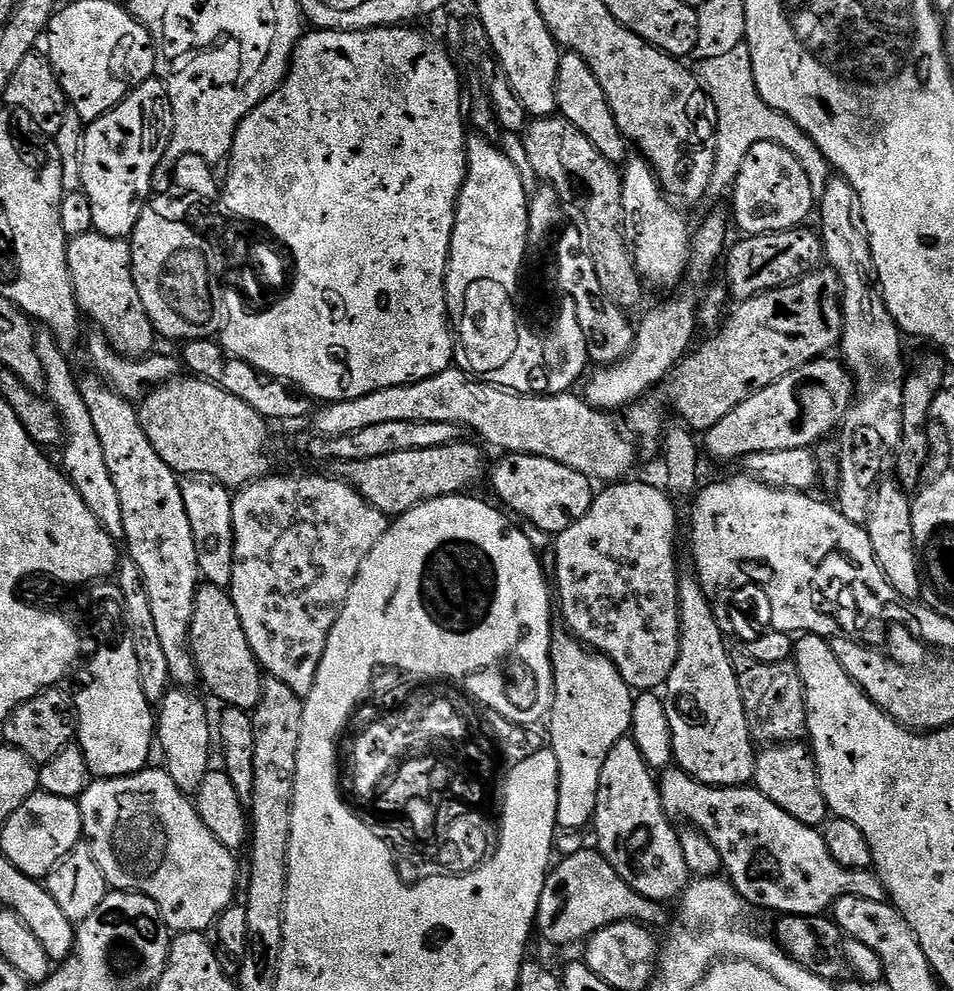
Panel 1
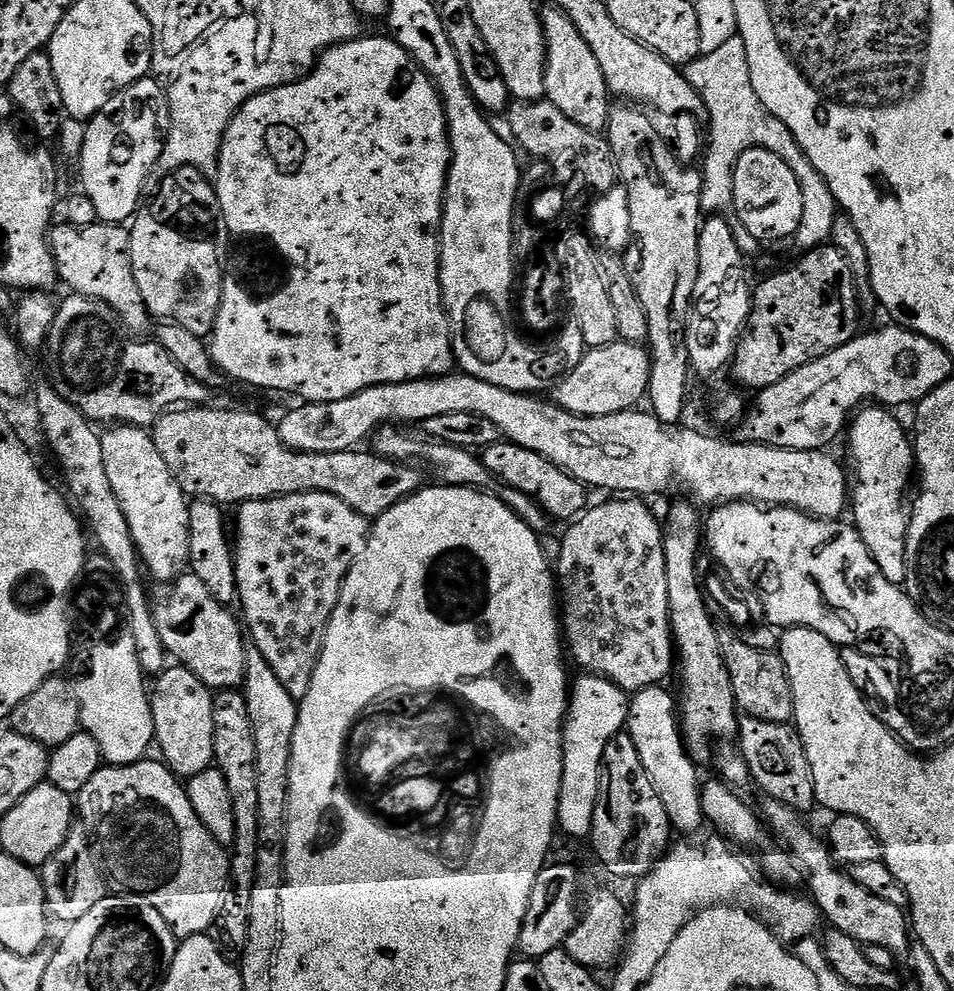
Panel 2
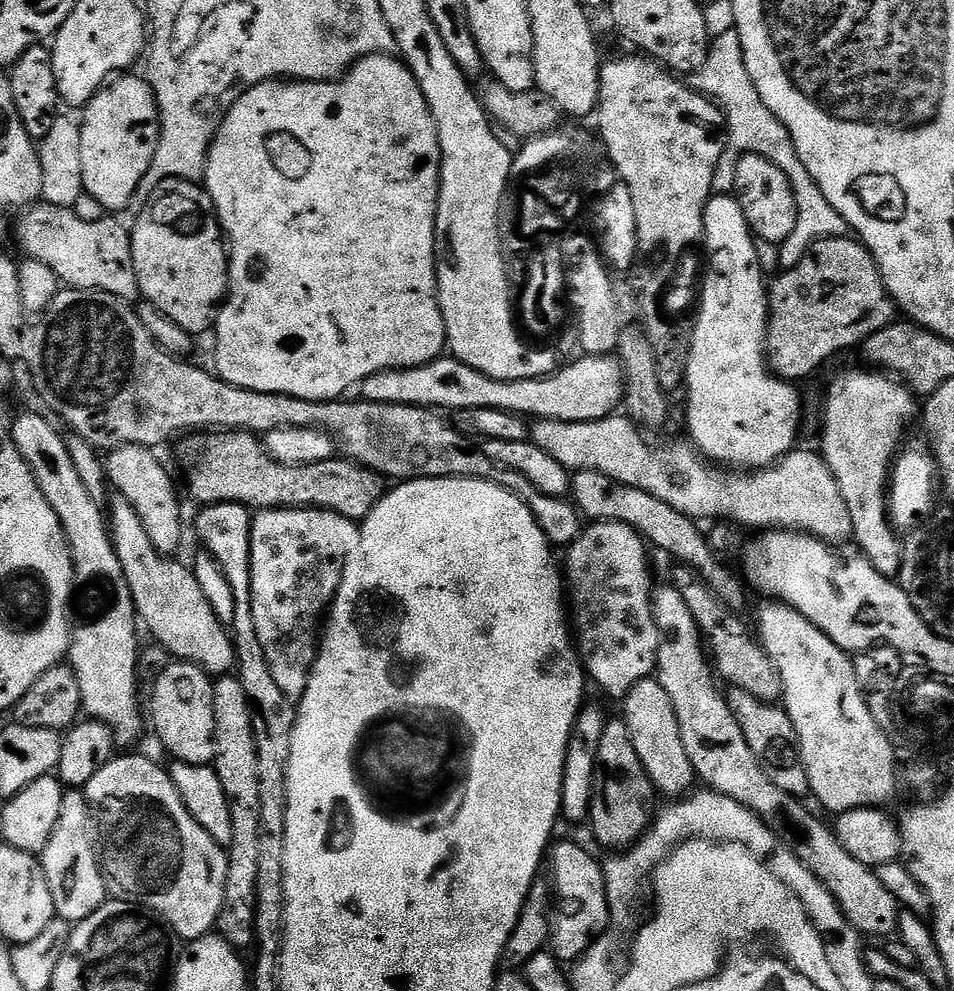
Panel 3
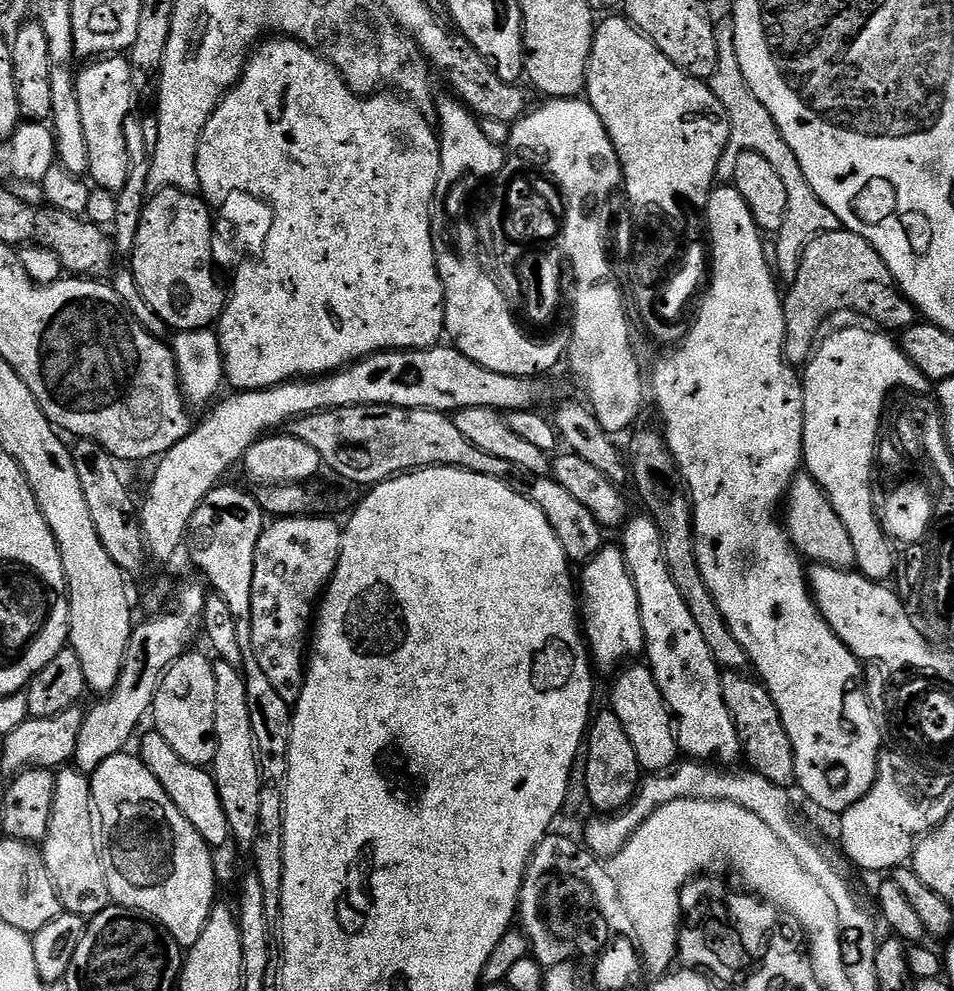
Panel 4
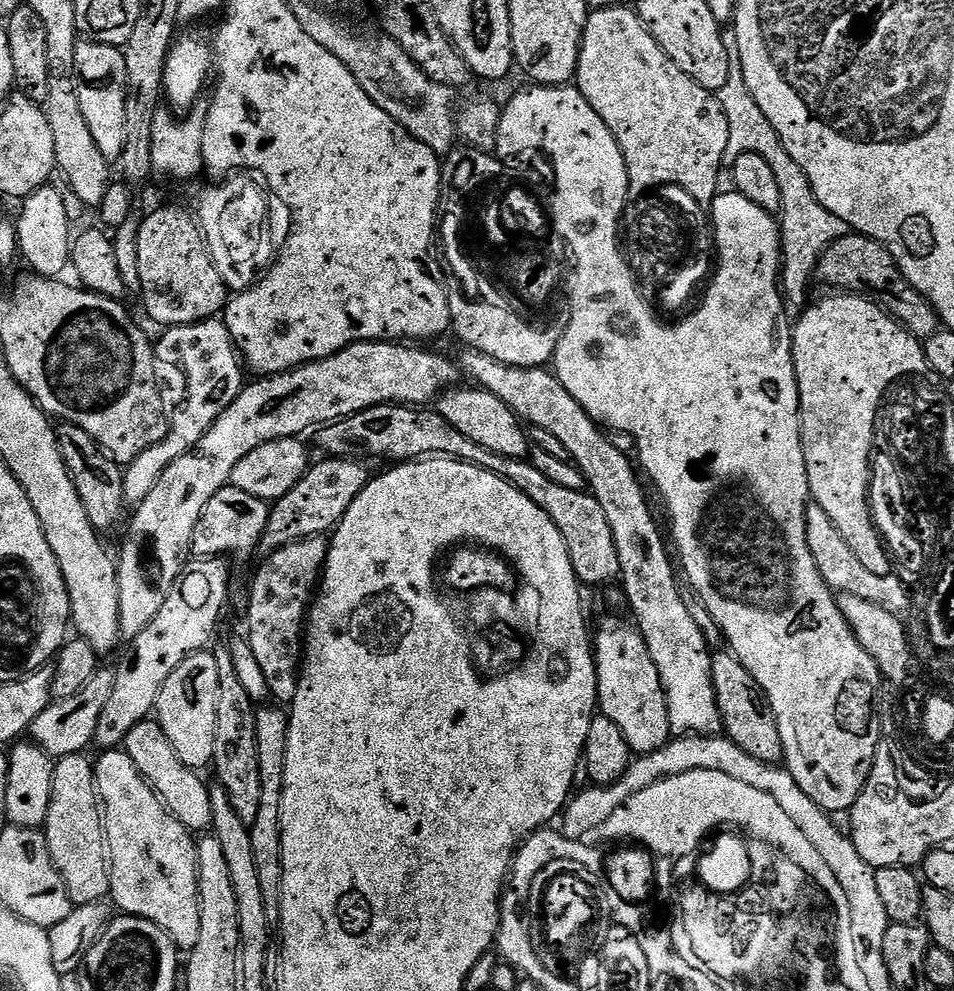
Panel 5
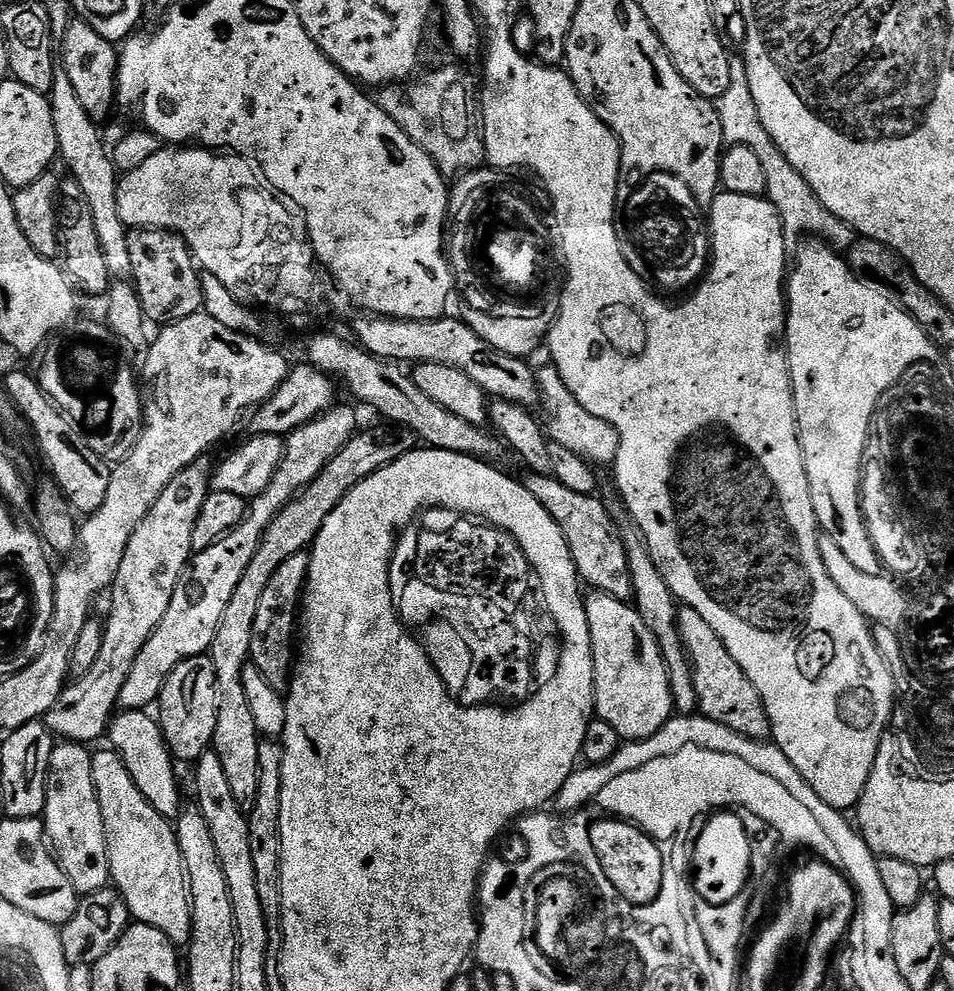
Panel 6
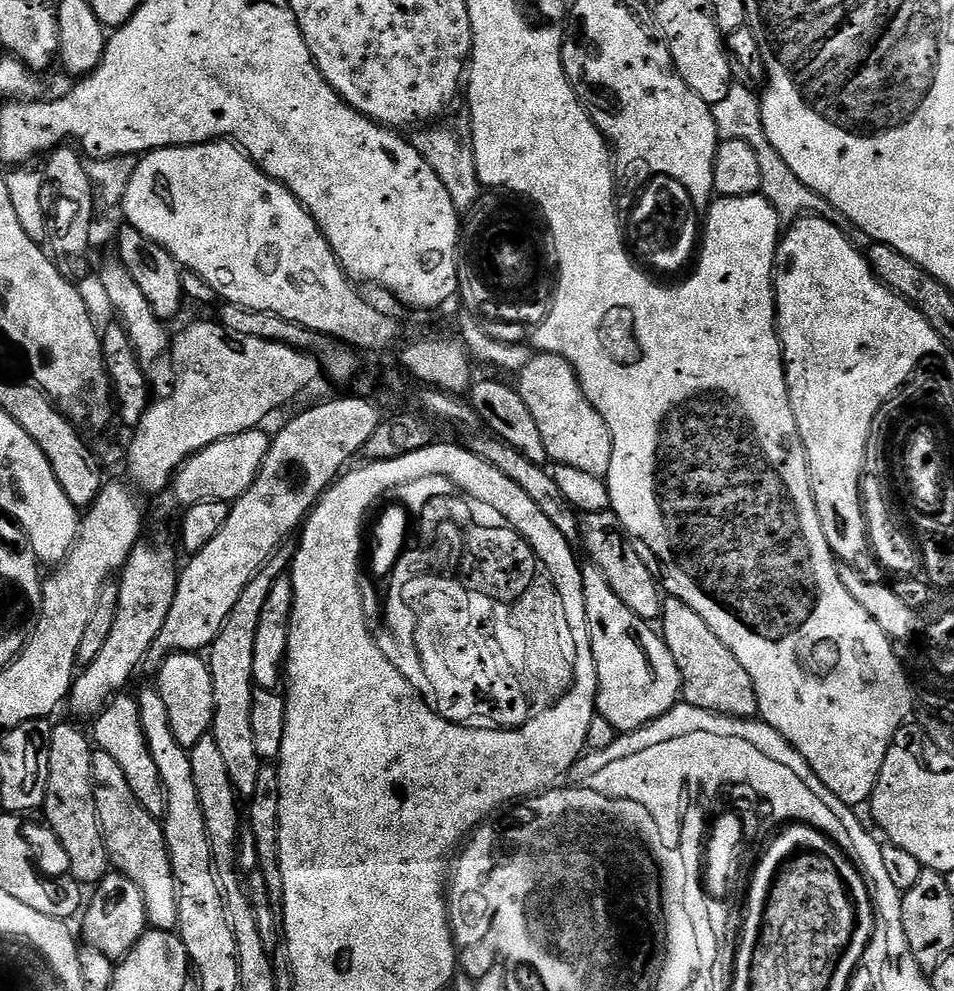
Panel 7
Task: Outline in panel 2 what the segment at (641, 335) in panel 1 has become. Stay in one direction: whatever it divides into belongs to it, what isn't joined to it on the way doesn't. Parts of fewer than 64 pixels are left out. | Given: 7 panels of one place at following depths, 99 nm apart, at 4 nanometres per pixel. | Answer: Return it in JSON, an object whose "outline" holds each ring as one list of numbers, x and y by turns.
{"outline":[[619,338,606,346,588,348,580,361,555,389,555,403,579,416,609,416,630,412,648,394,652,357,644,344,631,344]]}

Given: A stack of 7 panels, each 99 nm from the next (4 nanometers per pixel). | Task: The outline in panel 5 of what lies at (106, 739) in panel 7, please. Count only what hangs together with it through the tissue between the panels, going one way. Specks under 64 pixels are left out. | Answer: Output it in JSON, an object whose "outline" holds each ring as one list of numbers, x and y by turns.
{"outline":[[155,718,140,720,130,734,126,734,122,745,123,752,128,755,130,762,138,766,138,774,156,791,160,801,186,826,193,834,204,834,212,827,213,807,210,802,210,787,197,769,186,766,178,754,174,754,174,746,170,746,170,738,162,730]]}

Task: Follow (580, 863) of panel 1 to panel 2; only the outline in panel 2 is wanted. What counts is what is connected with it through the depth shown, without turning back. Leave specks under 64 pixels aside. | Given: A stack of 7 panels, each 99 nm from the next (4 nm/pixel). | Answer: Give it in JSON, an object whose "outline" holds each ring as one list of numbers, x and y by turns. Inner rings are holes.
{"outline":[[549,863,538,874,534,882,534,890,530,894,530,906,522,922,522,934,518,945,519,955,536,962,541,956,550,954,550,950,561,947,568,935,576,929,578,909,581,904,580,876,576,873,575,866],[576,907,578,907,577,912]]}

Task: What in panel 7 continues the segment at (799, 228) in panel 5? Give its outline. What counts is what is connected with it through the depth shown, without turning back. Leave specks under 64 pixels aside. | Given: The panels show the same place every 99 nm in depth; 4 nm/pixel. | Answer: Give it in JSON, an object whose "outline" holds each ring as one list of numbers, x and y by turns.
{"outline":[[733,83,730,94,726,94,726,98,722,98,722,102,711,105,711,110,716,128,720,131,723,139,746,142,750,146,750,150,754,150,754,154,758,154,758,166,762,169,762,186,759,195,765,196,770,202,770,206,774,206,781,222,798,220,805,214,817,216,834,226,838,226,838,230,842,230,842,234,846,234,846,238,855,248,861,250,871,248,874,242,870,238,870,234,866,234,866,230,854,226,854,222,850,222,850,218,842,215,823,196,810,190,810,186,802,183,798,174,794,174,794,170,790,170,790,166,786,166,786,162,782,162,778,150,774,150,774,146,770,146,770,138,766,138,766,130,762,126,761,97,757,93,755,96,750,90,752,88,747,83,744,84]]}

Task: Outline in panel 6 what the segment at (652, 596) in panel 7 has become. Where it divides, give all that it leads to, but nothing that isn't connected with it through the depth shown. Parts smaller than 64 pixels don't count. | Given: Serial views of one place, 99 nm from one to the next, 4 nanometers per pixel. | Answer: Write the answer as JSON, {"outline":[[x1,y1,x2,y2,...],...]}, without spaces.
{"outline":[[532,472,528,474,528,477,523,477,522,483,527,486,530,490,530,494,534,494,534,498,538,498,538,502,542,502,542,506,544,509,548,511,550,514,550,518,554,518,554,522,558,522,558,526,562,530,562,534,566,538,566,542,568,543,568,549,570,550,570,558,574,562,574,566,576,567,576,575,580,577,581,581,585,585,588,584,592,587,592,590,595,590,597,593,606,595,606,596,613,596,614,598,618,598,619,600,623,600,625,602,631,601,633,599,632,591,634,590,634,582,632,581,632,575,630,574,630,562,626,558,626,546,624,545,624,540,620,536,620,527,612,521,612,515,608,512,607,503,602,499,599,500,599,495,593,494,587,496,586,494,577,494,575,493,574,489,570,486,566,486,562,481,556,479,555,476,543,476,542,474,538,474,537,472]]}

